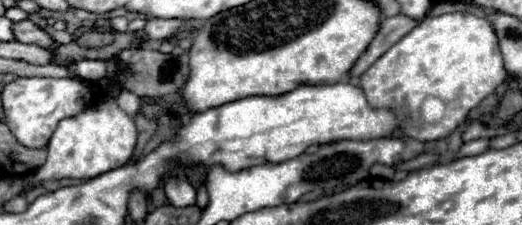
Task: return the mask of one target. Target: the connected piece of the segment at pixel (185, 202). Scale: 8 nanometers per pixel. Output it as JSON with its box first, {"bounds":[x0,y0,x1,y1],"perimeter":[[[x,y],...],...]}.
{"bounds":[164,178,196,206],"perimeter":[[[168,178],[164,190],[172,206],[192,206],[196,202],[196,190],[190,186],[188,180]]]}

